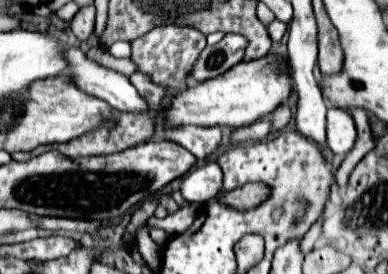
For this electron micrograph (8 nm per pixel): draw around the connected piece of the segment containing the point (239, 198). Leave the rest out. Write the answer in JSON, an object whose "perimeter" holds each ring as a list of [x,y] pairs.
{"perimeter":[[[249,183],[239,189],[223,193],[219,197],[219,203],[225,203],[237,211],[247,211],[247,209],[253,209],[253,205],[259,205],[261,201],[265,201],[265,197],[269,197],[269,185]]]}

